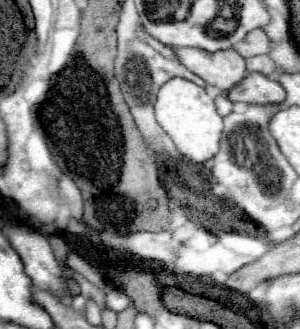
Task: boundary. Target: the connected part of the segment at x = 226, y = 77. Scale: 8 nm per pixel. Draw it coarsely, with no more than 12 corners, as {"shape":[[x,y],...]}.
{"shape":[[175,49],[179,61],[219,91],[247,75],[235,51]]}

